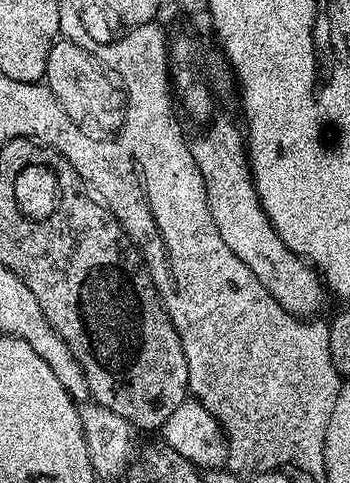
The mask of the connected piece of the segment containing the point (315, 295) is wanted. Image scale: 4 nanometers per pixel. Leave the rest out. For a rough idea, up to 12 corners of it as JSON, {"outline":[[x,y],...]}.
{"outline":[[246,140],[190,144],[222,242],[285,312],[319,317],[320,273],[262,210]]}

